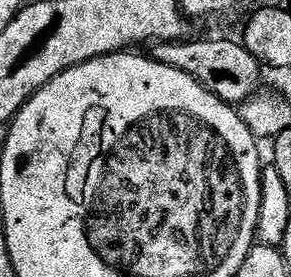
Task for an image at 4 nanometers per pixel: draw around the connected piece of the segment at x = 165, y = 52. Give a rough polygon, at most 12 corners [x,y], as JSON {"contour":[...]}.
{"contour":[[241,40],[160,41],[154,60],[238,107],[263,66]]}

